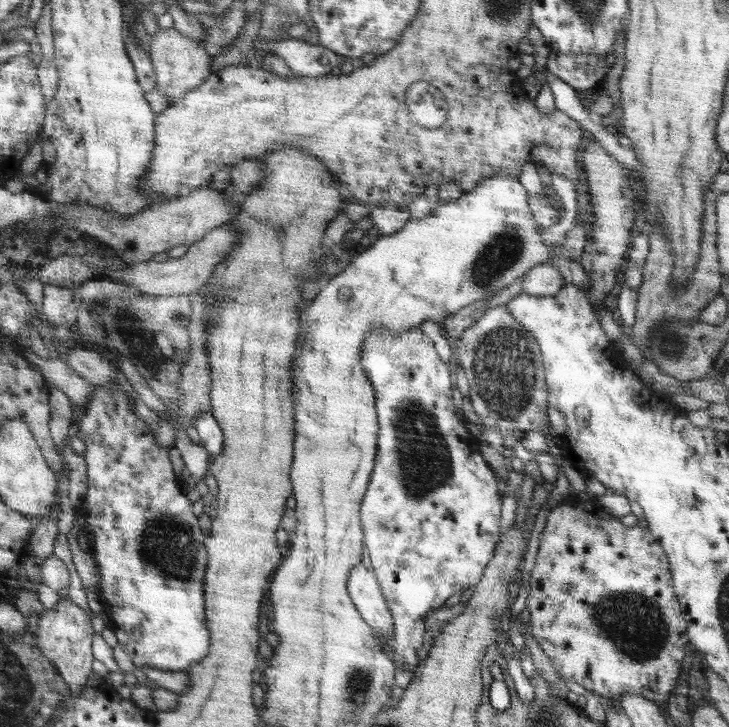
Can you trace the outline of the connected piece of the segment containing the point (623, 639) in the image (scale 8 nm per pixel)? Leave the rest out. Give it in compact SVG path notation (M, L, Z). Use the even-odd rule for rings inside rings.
M563 500L560 505L553 507L548 514L544 530L540 534L536 563L530 574L528 598L526 609L530 611L531 632L538 641L542 650L550 658L552 667L556 669L561 678L566 681L576 682L592 691L598 697L608 697L619 700L626 693L640 695L648 701L664 701L670 696L672 688L675 688L676 678L682 668L682 660L686 656L686 622L682 620L681 606L676 599L672 585L672 571L670 570L667 554L663 545L654 539L652 532L644 524L634 527L626 527L618 522L618 517L610 516L605 508L599 504L582 504L582 501Z

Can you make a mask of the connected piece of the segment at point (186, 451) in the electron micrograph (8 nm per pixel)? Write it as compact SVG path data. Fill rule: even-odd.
M186 429L179 430L174 446L180 450L182 460L191 477L196 482L203 480L212 462L209 452L204 447L192 442L186 434Z

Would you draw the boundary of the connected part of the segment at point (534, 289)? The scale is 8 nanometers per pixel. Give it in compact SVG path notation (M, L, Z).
M548 263L536 265L522 278L522 292L537 297L554 295L566 283L560 271Z

